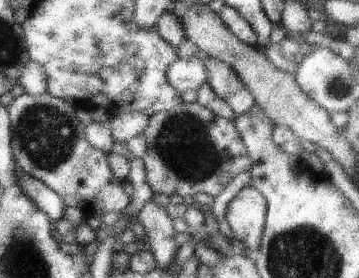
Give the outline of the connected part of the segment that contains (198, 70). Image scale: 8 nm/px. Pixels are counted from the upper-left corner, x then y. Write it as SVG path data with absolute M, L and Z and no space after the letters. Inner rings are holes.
M197 55L190 58L178 58L167 69L167 80L181 94L187 89L198 89L207 83L208 70L202 58Z

